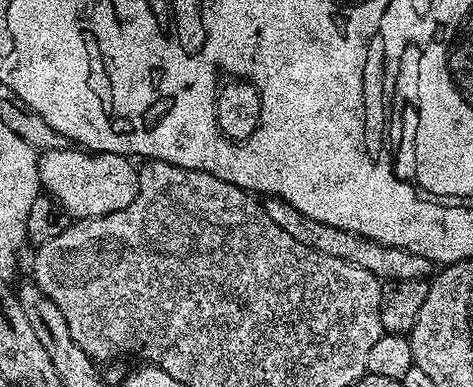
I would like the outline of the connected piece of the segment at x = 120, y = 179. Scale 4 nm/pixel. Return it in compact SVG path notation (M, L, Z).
M82 148L44 150L41 151L38 166L41 189L60 203L71 219L108 216L128 208L128 204L136 200L138 166L124 154L87 152Z

